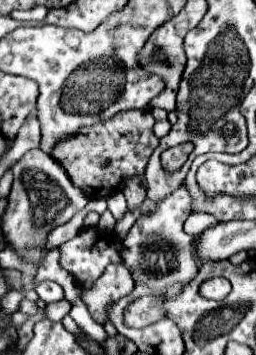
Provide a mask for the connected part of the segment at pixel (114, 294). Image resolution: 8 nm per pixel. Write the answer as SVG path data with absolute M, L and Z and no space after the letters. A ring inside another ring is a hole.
M109 264L105 272L93 282L91 288L83 288L83 302L95 322L109 322L109 308L133 292L133 276L123 264Z

